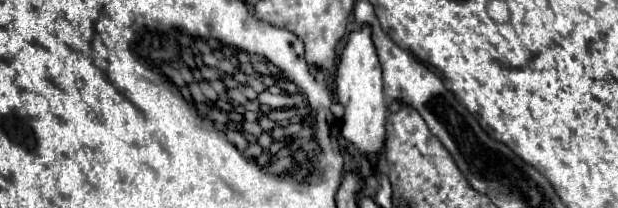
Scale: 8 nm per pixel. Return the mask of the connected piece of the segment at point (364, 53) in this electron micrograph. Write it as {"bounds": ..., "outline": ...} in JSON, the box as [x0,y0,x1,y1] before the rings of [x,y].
{"bounds":[335,23,387,161],"outline":[[[363,23],[355,31],[349,33],[349,41],[339,59],[335,83],[337,83],[335,93],[339,97],[339,103],[345,105],[341,135],[375,161],[375,153],[381,151],[383,141],[385,141],[387,103],[385,103],[385,95],[383,95],[381,63],[379,63],[377,49],[371,39],[371,25]]]}

